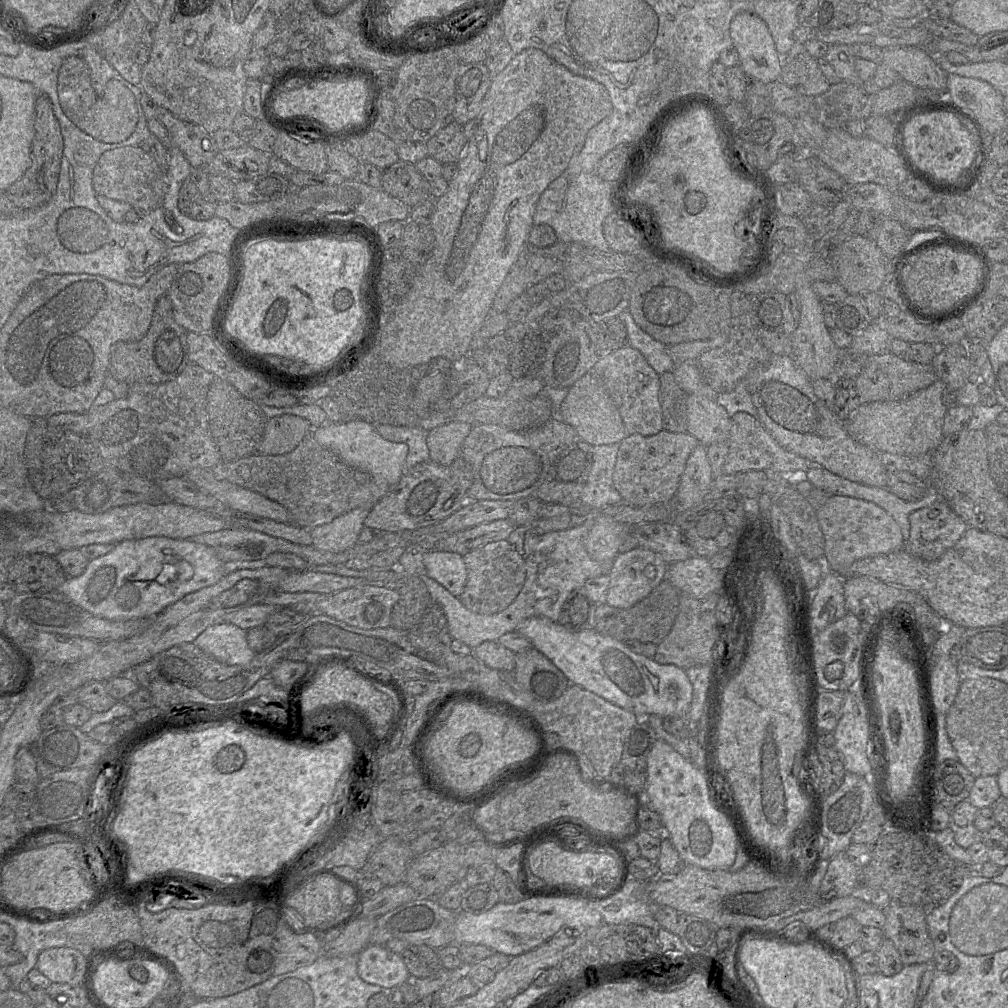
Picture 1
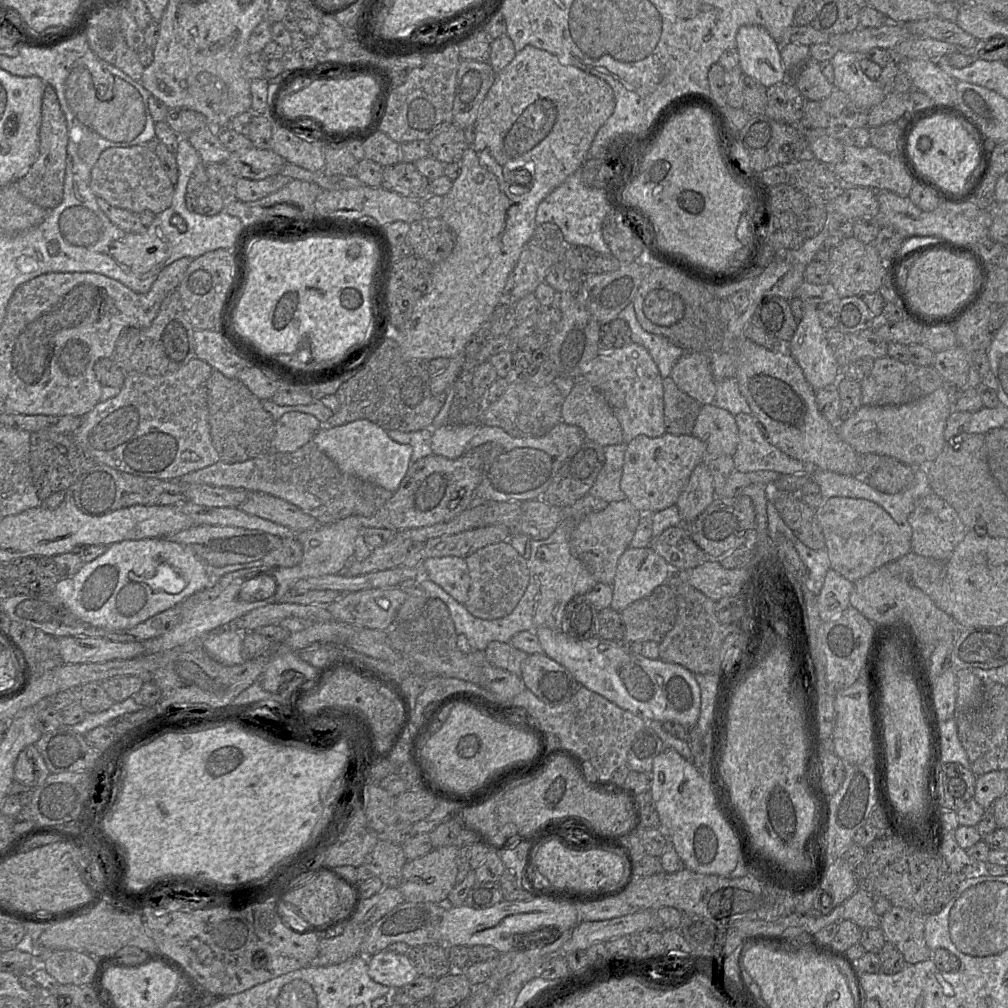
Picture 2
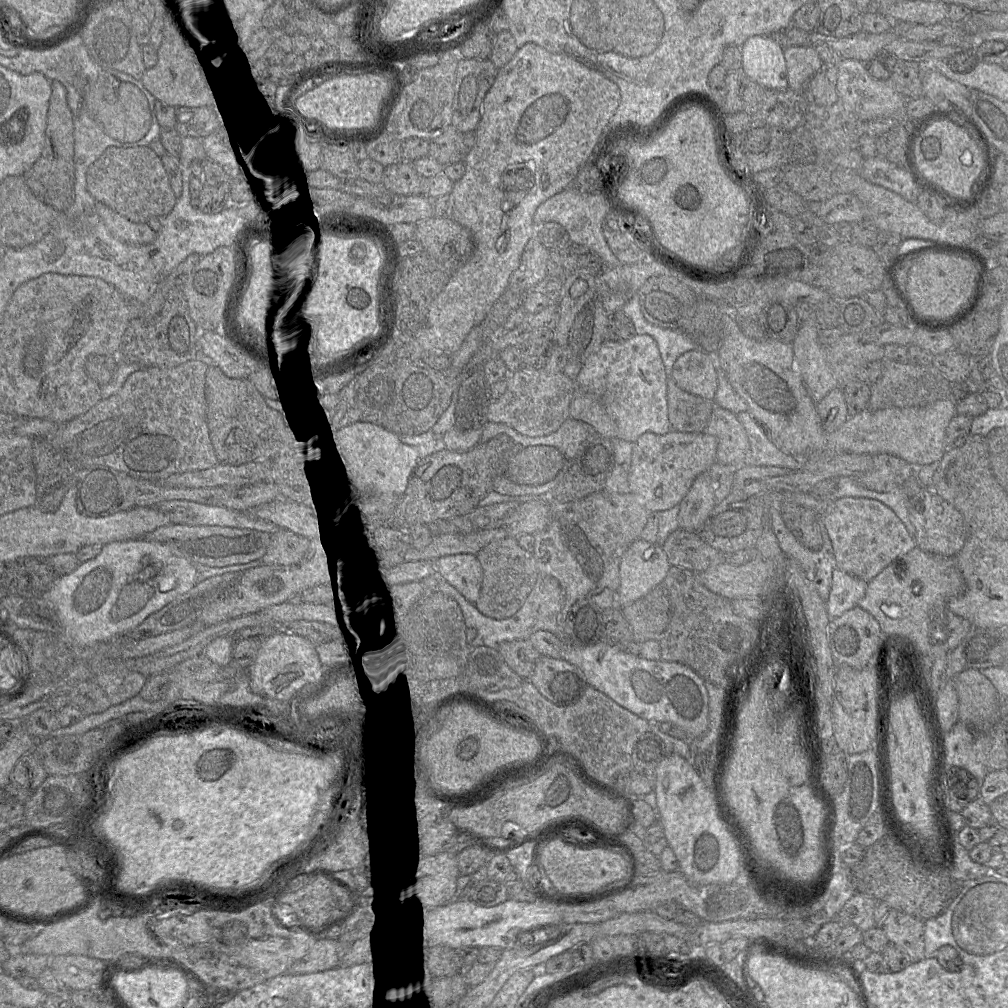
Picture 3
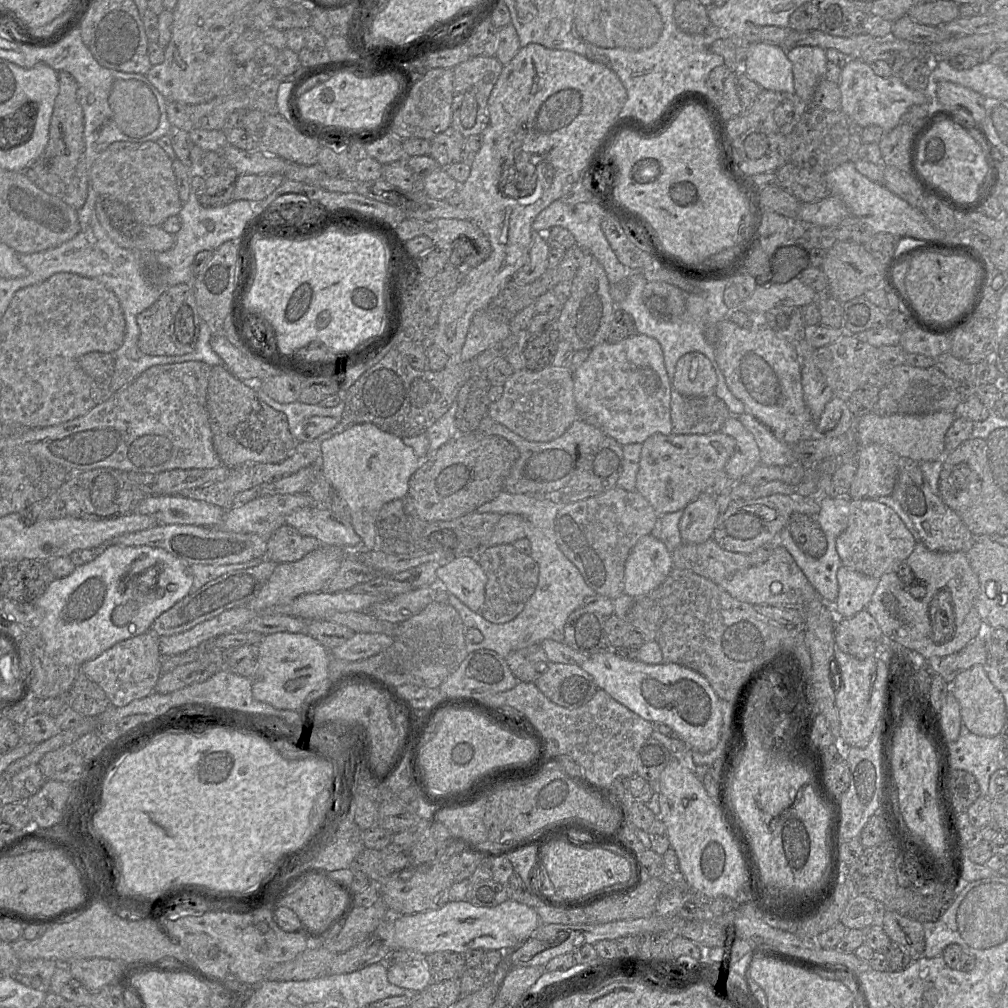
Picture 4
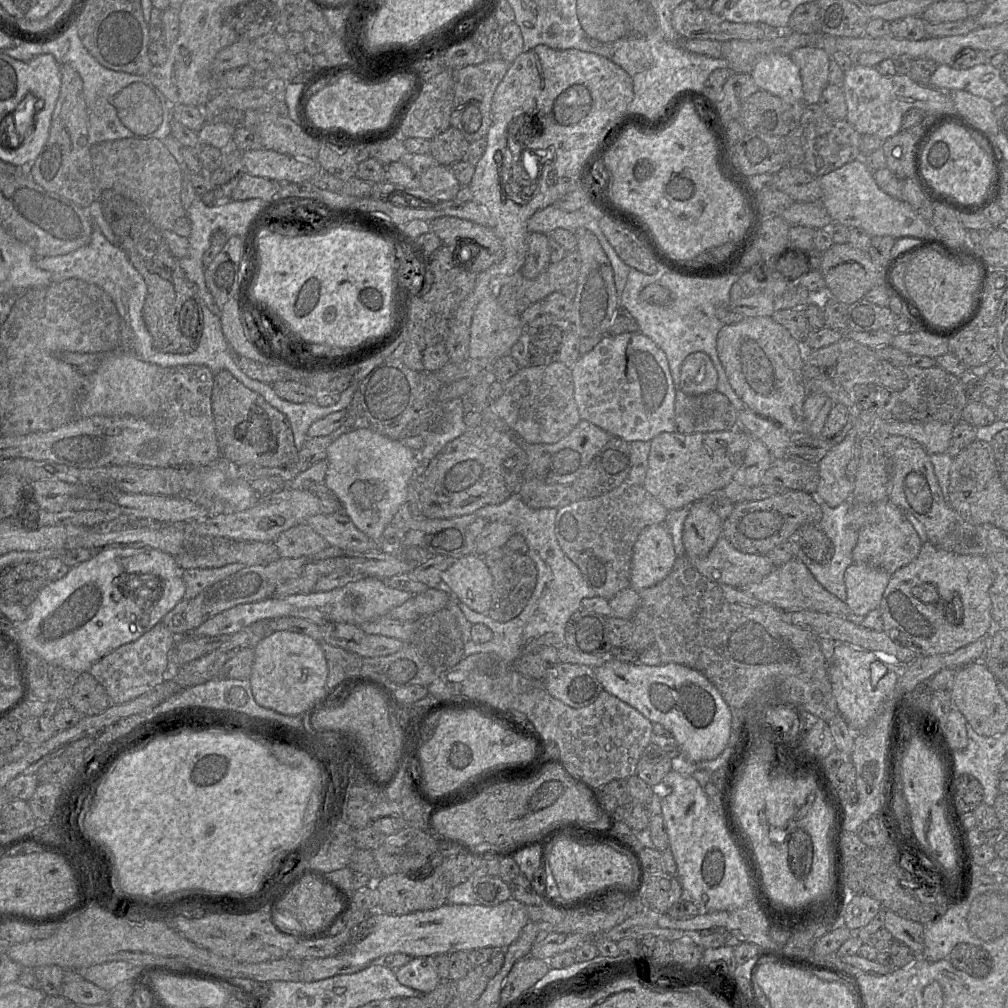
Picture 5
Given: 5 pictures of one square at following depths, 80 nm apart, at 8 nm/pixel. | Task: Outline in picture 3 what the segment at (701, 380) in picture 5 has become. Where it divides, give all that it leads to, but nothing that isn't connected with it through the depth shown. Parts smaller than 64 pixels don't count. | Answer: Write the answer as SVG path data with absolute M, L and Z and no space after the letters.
M691 350L679 356L671 377L676 385L707 400L713 400L718 387L717 373L709 354Z

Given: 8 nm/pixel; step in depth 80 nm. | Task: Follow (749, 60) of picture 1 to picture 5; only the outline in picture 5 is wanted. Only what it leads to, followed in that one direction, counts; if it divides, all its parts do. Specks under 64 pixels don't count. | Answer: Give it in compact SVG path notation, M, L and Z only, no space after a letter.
M789 55L762 56L750 75L759 90L767 91L787 101L803 101L799 68Z

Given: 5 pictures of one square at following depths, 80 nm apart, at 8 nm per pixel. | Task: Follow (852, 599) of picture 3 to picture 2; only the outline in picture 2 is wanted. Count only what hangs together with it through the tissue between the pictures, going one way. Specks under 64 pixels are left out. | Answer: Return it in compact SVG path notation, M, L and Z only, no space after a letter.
M830 568L818 595L819 615L823 622L839 617L850 606L854 583Z

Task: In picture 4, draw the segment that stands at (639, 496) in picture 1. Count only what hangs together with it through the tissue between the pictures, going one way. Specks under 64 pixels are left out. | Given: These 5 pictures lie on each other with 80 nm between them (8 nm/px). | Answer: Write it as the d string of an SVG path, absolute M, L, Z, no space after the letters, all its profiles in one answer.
M721 432L712 434L655 433L642 443L636 491L660 516L683 510L701 493L710 491L735 451L735 440Z

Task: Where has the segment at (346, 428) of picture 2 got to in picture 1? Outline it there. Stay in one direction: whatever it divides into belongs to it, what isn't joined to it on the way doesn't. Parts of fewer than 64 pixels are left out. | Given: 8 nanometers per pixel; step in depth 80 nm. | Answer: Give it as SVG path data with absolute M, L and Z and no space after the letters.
M365 420L328 422L312 429L316 442L333 451L347 465L381 477L390 487L396 485L405 473L408 446L384 439L375 426Z

